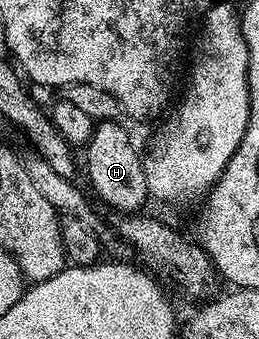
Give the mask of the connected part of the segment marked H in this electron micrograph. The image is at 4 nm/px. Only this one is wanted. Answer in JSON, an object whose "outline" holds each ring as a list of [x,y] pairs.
{"outline":[[[97,123],[93,129],[93,136],[89,144],[83,148],[85,155],[85,171],[89,174],[89,183],[93,186],[93,191],[109,207],[114,207],[117,213],[137,213],[142,210],[145,199],[150,198],[147,177],[145,176],[145,164],[142,154],[133,150],[133,143],[129,140],[129,135],[118,127],[115,123]]]}

